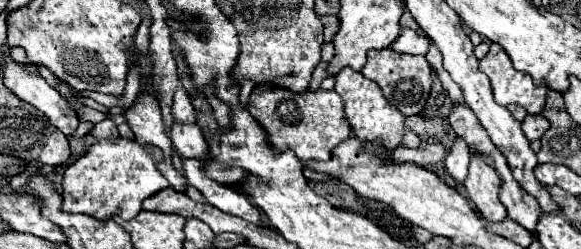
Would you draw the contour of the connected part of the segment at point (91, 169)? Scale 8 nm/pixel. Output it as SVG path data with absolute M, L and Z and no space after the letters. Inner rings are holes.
M101 139L87 149L75 163L71 163L63 177L63 211L85 213L99 221L107 221L115 215L123 219L133 219L141 211L143 199L169 187L169 181L157 171L157 161L161 151L153 147L139 145L137 141Z

